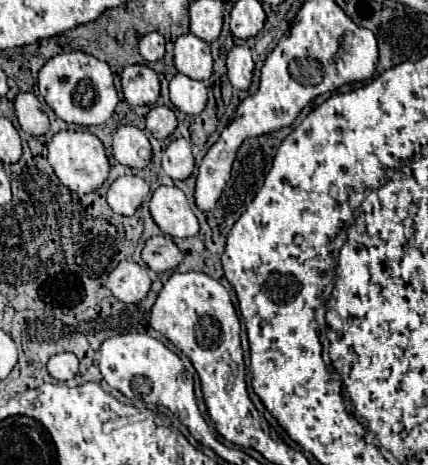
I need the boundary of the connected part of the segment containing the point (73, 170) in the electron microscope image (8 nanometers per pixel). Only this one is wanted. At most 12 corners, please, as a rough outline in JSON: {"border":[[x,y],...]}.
{"border":[[89,131],[51,137],[59,181],[89,193],[109,175],[103,143]]}

